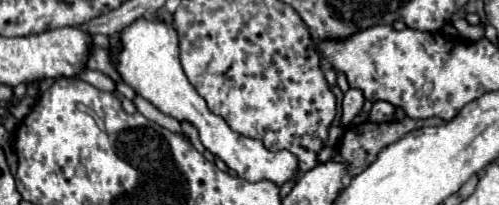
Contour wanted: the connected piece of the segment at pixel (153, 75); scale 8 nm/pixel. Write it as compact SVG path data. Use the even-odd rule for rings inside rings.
M137 18L133 24L129 24L121 30L119 42L121 42L119 48L111 46L111 54L115 58L113 66L119 72L121 80L127 86L131 86L137 96L143 96L145 100L149 100L163 114L177 118L179 122L189 122L191 126L195 126L203 146L213 156L221 158L231 170L239 172L241 178L245 178L249 182L267 178L281 186L299 174L295 154L291 154L289 150L277 150L277 152L267 150L261 144L261 140L233 132L221 116L213 114L207 108L205 100L197 94L197 90L191 86L191 82L187 80L187 76L181 68L179 36L177 36L177 30L173 28L173 24L163 22L163 20Z

